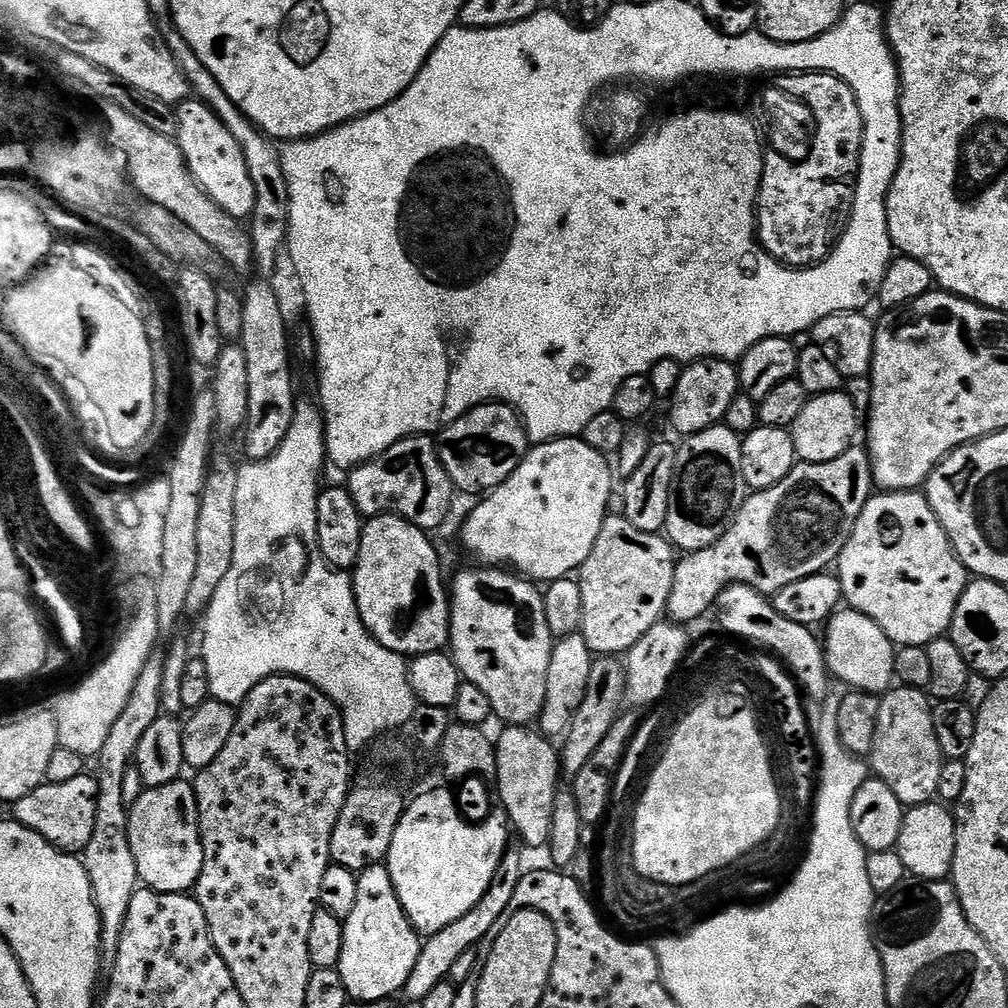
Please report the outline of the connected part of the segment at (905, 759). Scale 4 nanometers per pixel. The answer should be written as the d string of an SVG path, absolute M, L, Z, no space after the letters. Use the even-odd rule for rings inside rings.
M903 686L883 693L878 710L878 730L870 753L870 768L875 779L886 782L886 786L898 794L898 802L906 806L927 804L937 799L938 773L942 771L944 761L938 738L934 738L929 697L919 688Z

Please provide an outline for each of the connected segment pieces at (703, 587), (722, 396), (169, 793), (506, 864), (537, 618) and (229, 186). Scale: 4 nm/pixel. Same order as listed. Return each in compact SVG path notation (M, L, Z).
M867 447L848 448L834 462L797 462L782 482L753 491L752 497L741 503L718 542L687 553L677 563L668 595L667 619L698 619L730 584L745 584L770 598L782 586L798 582L798 578L831 569L873 492Z
M697 360L689 363L681 371L678 386L670 397L673 430L687 438L696 432L717 427L739 392L740 377L735 363L726 360Z
M181 778L161 788L141 791L130 806L128 833L130 850L138 866L140 884L156 892L183 892L195 889L202 874L200 819L196 809L196 789Z
M512 854L505 855L504 860L494 870L494 878L490 882L486 894L482 894L478 906L474 906L474 910L462 914L462 918L458 918L458 922L450 922L450 926L438 930L421 943L418 962L414 962L414 970L410 970L410 978L404 983L402 996L412 1002L419 1002L422 998L426 998L426 994L430 994L430 990L434 990L439 984L443 984L449 979L454 962L466 950L480 946L484 939L487 941L497 931L498 925L505 919L508 912L510 898L514 898L514 890L518 886L521 875L522 867L520 868L519 858Z
M472 566L465 572L457 574L450 580L450 619L448 621L448 648L452 661L456 663L456 668L460 671L461 677L467 683L478 686L478 690L486 693L486 698L490 698L492 711L495 719L505 720L503 723L508 726L528 726L539 721L540 711L546 700L546 670L550 670L550 658L552 657L552 645L554 638L550 634L550 626L546 626L546 610L544 609L544 597L541 589L533 581L521 578L508 570L501 570L496 566Z
M189 98L175 105L174 143L180 149L189 176L223 212L239 222L251 217L256 195L250 170L246 170L244 152L234 142L234 134L200 100Z

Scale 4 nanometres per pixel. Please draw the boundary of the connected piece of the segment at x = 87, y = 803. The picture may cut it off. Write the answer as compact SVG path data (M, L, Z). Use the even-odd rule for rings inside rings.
M85 774L73 778L70 782L39 784L30 794L15 801L14 819L22 826L42 834L55 848L73 854L83 853L90 842L90 834L94 834L94 814L96 813L96 795L98 786L96 776Z

